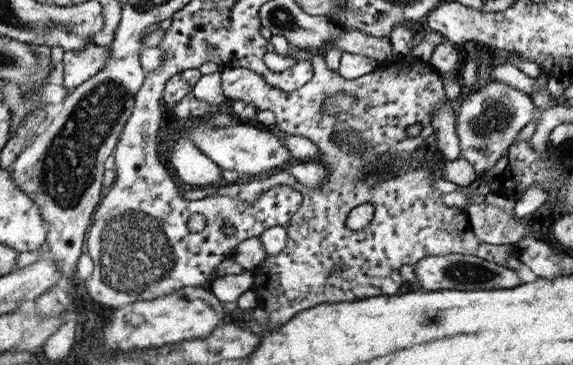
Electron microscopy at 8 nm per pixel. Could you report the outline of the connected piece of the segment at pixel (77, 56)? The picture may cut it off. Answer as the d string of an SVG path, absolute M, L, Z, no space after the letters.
M88 43L78 51L62 53L62 85L67 90L73 90L80 83L87 81L97 73L110 53L110 46L103 47Z

